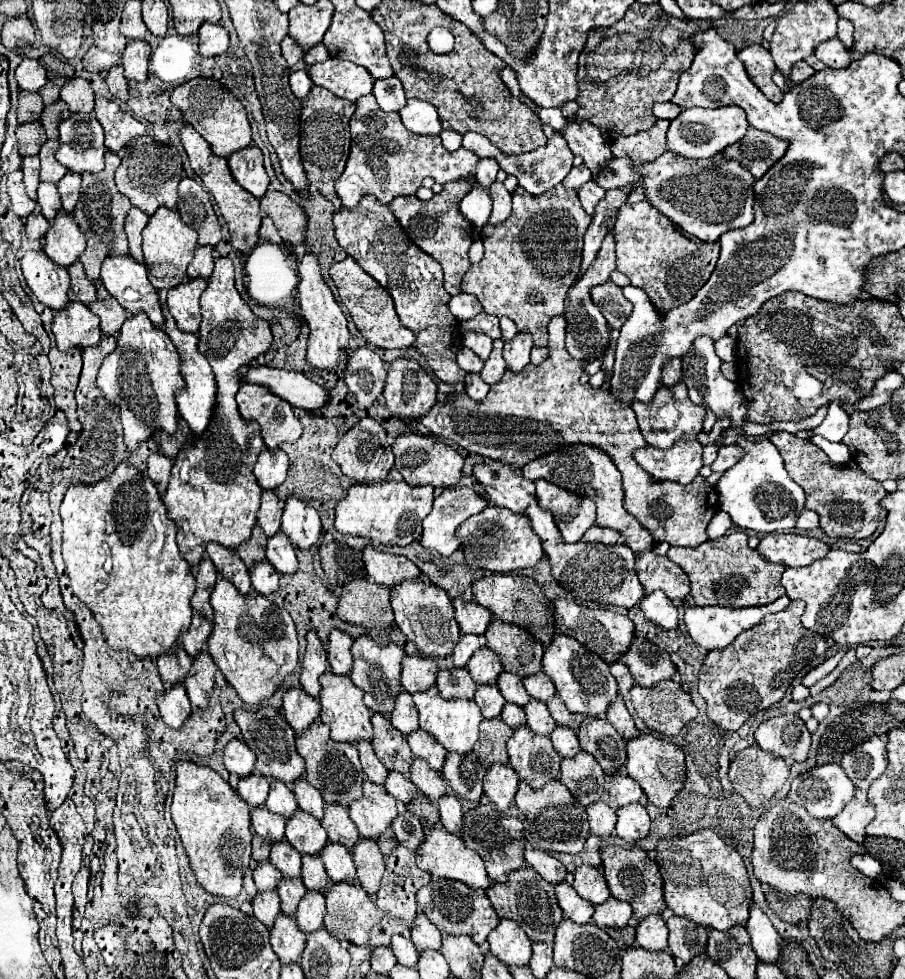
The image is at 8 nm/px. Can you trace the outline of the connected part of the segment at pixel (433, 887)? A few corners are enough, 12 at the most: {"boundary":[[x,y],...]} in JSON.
{"boundary":[[434,878],[418,908],[442,934],[484,944],[500,922],[484,890]]}

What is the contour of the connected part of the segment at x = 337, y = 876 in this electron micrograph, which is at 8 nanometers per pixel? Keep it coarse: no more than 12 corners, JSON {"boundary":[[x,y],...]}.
{"boundary":[[340,844],[320,852],[328,878],[354,884],[352,854]]}

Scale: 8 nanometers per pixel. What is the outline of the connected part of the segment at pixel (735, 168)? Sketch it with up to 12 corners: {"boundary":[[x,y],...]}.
{"boundary":[[722,154],[612,158],[604,190],[632,182],[688,236],[716,242],[752,220],[754,178]]}

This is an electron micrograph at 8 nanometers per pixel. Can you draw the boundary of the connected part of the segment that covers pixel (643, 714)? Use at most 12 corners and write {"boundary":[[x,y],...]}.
{"boundary":[[672,680],[630,690],[638,718],[676,736],[698,716]]}

